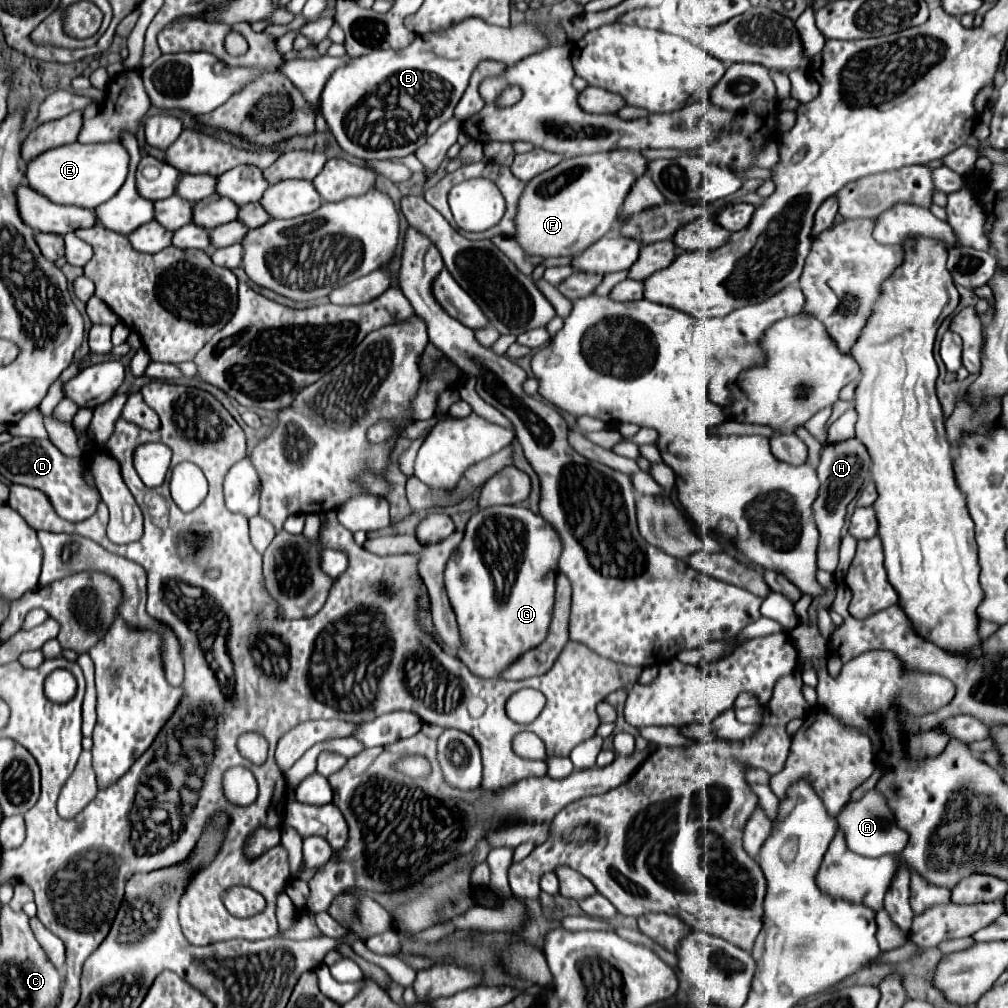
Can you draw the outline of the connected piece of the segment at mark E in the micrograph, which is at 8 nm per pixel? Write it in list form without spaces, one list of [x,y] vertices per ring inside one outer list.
[[[117,141],[95,145],[71,143],[57,149],[49,149],[43,155],[39,155],[35,161],[27,165],[25,175],[35,191],[39,191],[55,203],[95,209],[97,205],[109,201],[121,189],[129,173],[129,159],[131,157],[127,149]]]

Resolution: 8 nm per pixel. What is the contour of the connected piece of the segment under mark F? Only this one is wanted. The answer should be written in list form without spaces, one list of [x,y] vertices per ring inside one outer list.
[[[617,149],[607,153],[563,159],[553,169],[533,177],[519,201],[515,239],[529,255],[575,257],[613,229],[633,183],[647,173],[649,161],[641,151]]]

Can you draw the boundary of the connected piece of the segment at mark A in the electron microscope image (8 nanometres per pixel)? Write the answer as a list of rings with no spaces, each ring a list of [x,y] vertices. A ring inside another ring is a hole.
[[[875,789],[867,791],[861,801],[847,803],[843,811],[839,813],[837,821],[839,821],[839,827],[845,831],[847,847],[853,853],[859,853],[865,857],[881,857],[887,853],[899,853],[907,843],[907,833],[895,825],[893,813],[887,807],[885,797],[881,797],[881,793],[877,793]]]

